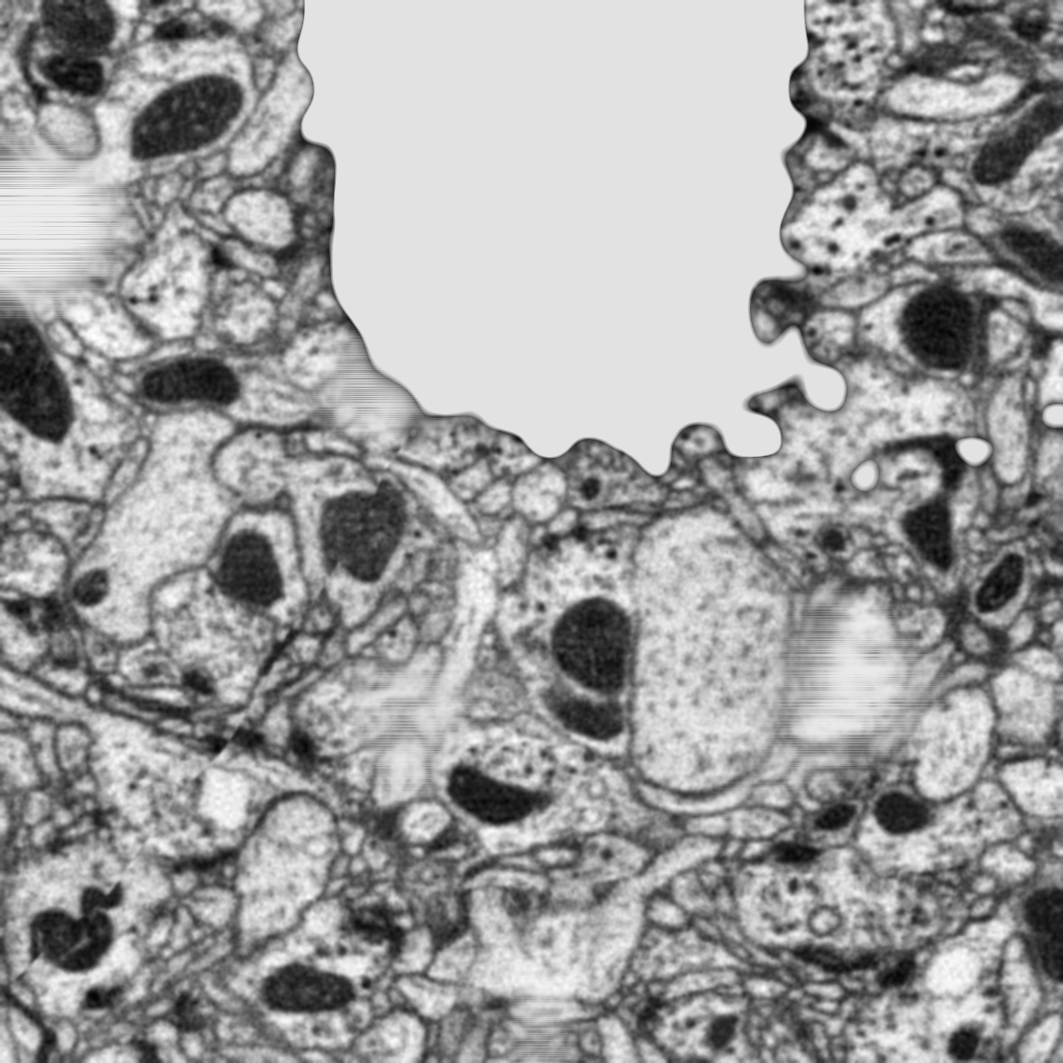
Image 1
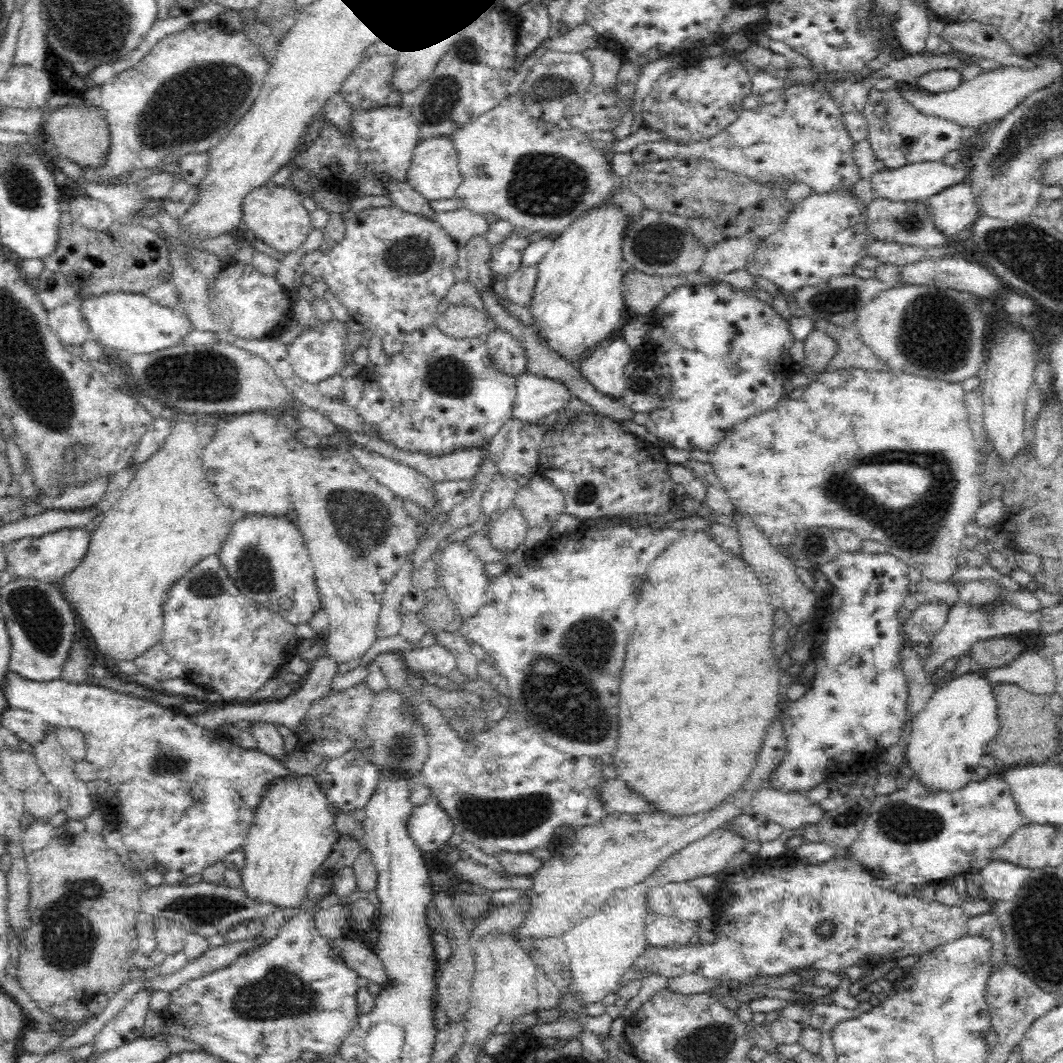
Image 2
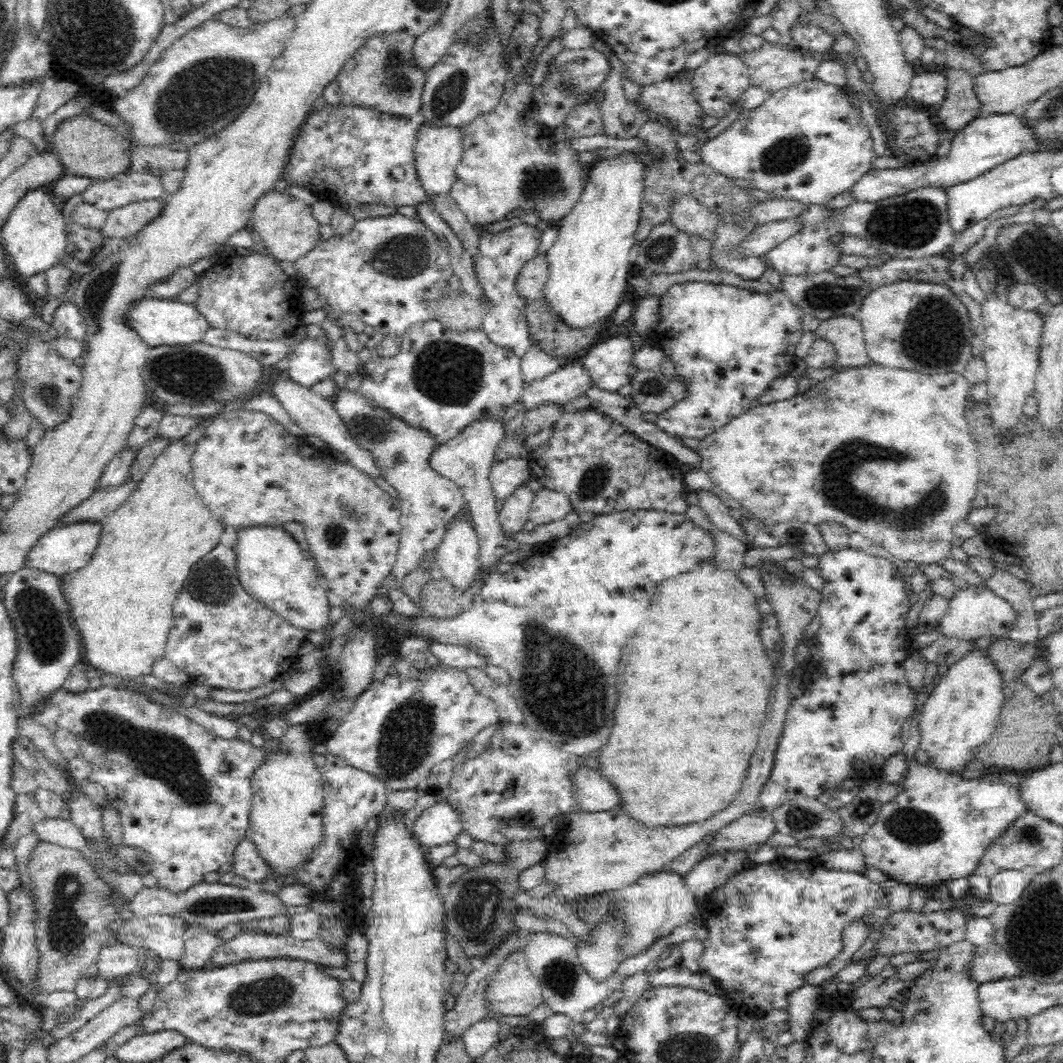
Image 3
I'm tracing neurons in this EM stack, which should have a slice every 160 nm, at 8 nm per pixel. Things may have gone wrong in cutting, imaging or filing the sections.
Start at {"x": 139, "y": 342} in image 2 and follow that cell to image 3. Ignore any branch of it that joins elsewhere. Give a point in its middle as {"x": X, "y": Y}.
{"x": 157, "y": 322}

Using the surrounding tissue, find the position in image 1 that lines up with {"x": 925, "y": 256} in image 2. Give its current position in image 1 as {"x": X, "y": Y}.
{"x": 930, "y": 249}

